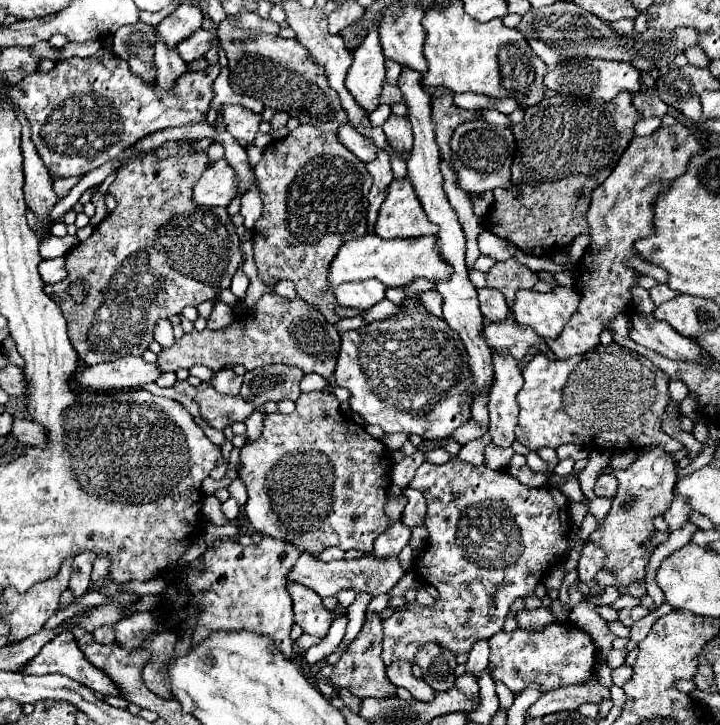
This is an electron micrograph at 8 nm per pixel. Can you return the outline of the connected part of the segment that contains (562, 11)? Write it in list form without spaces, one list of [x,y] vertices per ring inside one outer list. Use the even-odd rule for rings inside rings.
[[[557,1],[553,5],[531,9],[521,17],[521,23],[517,25],[519,31],[529,39],[531,49],[539,59],[547,63],[547,67],[555,67],[565,59],[615,59],[615,61],[629,61],[637,71],[651,71],[661,67],[671,67],[677,55],[683,55],[685,49],[699,45],[699,31],[693,27],[679,27],[673,33],[667,31],[655,31],[645,29],[643,33],[629,33],[629,35],[617,35],[611,27],[611,23],[599,19],[597,15],[591,15],[569,1]]]

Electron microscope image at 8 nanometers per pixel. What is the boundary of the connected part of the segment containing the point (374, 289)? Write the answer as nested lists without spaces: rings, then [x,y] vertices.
[[[365,279],[365,281],[339,285],[335,289],[335,297],[345,307],[365,311],[385,299],[385,289],[387,287],[383,287],[383,283],[379,283],[379,279]]]

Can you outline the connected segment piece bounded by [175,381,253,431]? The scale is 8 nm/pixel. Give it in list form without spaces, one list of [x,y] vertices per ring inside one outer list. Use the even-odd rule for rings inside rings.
[[[177,381],[175,391],[189,395],[199,405],[201,417],[217,431],[223,431],[227,423],[231,425],[235,421],[245,421],[253,413],[251,403],[243,401],[239,395],[237,397],[221,395],[209,383],[193,387],[187,381]]]

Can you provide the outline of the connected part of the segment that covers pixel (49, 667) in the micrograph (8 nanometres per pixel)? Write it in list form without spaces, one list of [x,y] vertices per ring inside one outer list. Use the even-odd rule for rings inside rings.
[[[71,631],[59,633],[55,639],[51,639],[39,655],[35,655],[23,669],[25,675],[47,675],[47,673],[61,673],[67,675],[83,685],[87,685],[91,691],[101,695],[119,695],[115,691],[115,683],[103,675],[97,667],[91,667],[87,663],[85,655],[79,651],[75,637]]]

